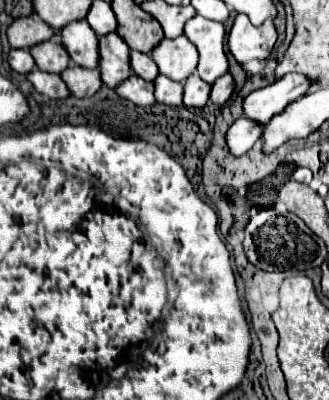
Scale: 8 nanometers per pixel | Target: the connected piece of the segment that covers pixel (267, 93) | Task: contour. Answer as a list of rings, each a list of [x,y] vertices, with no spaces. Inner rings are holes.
[[[287,73],[275,83],[251,91],[243,103],[245,115],[257,123],[269,123],[277,113],[281,113],[289,103],[307,95],[313,87],[313,81],[299,73]]]

